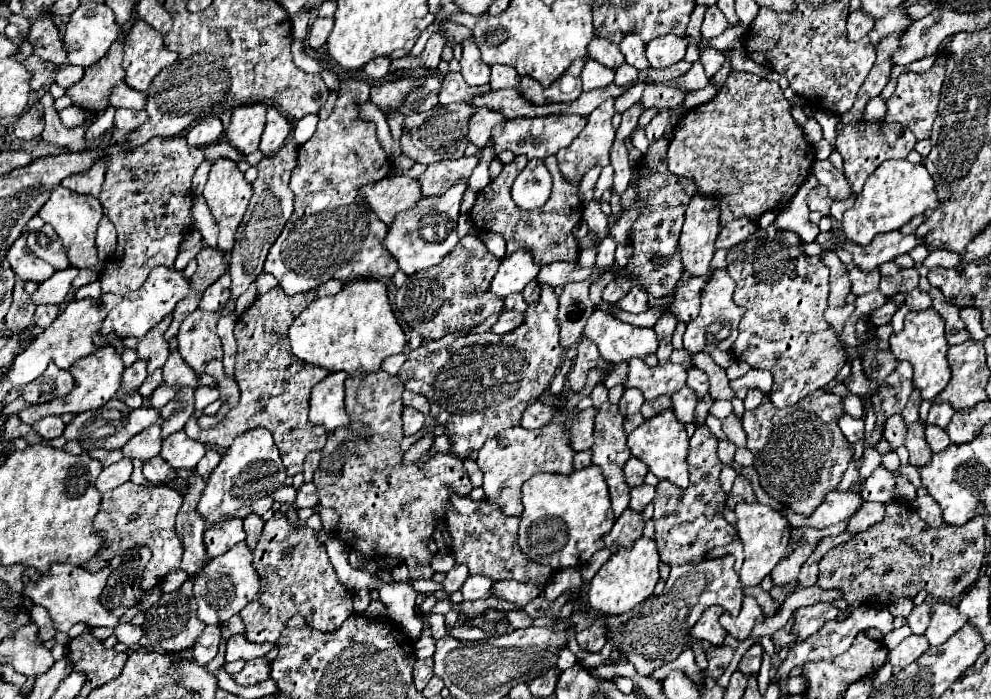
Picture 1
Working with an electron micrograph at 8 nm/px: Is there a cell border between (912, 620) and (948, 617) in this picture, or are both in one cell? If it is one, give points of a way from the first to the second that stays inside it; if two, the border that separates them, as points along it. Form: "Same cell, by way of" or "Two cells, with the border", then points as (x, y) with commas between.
Two cells, with the border (924, 634), (930, 623), (930, 614), (932, 614), (931, 599)

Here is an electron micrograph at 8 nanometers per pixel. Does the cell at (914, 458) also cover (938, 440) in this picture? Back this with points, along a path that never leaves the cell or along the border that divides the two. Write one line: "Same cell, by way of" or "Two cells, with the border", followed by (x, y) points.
Two cells, with the border (926, 424), (925, 439), (927, 440), (927, 443), (929, 444), (932, 453)

